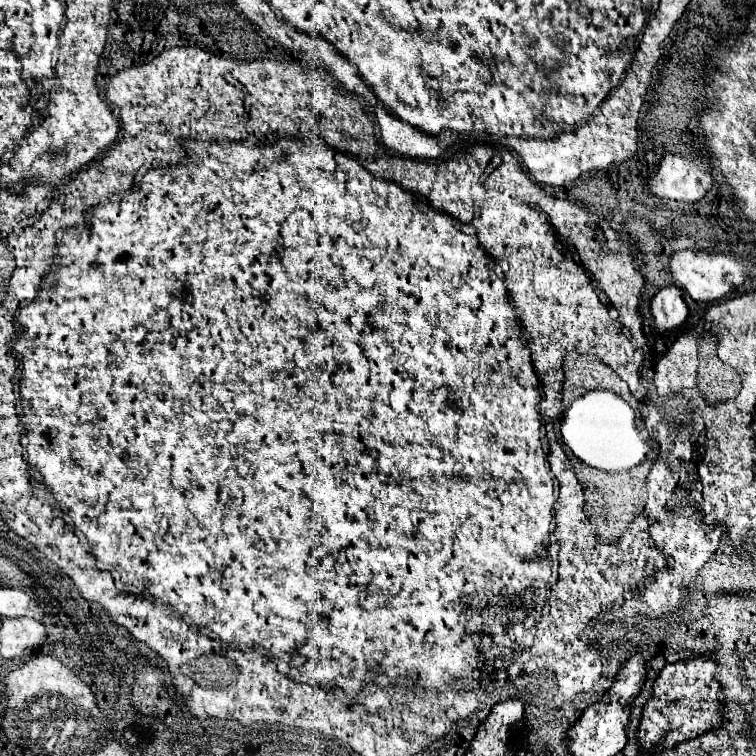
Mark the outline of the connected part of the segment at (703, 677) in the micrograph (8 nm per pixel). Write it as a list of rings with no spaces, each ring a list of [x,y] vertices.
[[[700,654],[688,660],[678,660],[674,664],[666,664],[654,682],[654,694],[644,706],[638,742],[646,752],[662,750],[674,746],[678,742],[698,738],[708,730],[714,730],[722,724],[724,716],[724,700],[720,700],[722,684],[716,680],[718,664],[712,654]]]

